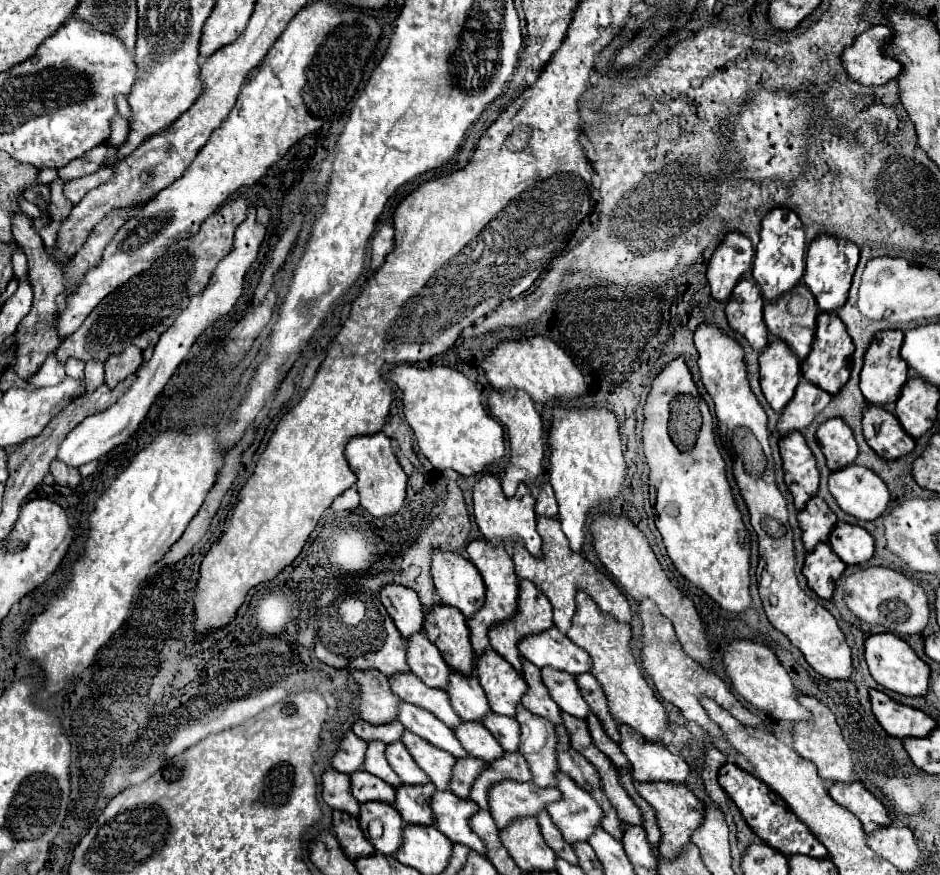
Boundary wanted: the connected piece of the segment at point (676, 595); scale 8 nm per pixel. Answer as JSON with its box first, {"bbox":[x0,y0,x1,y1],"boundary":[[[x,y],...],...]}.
{"bbox":[590,513,712,667],"boundary":[[[606,513],[596,515],[596,519],[590,525],[590,531],[592,531],[592,539],[594,539],[594,549],[600,557],[600,561],[604,563],[606,571],[616,579],[616,583],[628,595],[632,595],[636,601],[640,601],[644,597],[652,599],[658,605],[660,613],[674,623],[676,637],[682,643],[684,651],[694,661],[702,663],[704,667],[710,667],[712,655],[706,645],[706,635],[704,635],[704,627],[698,617],[698,611],[696,611],[694,603],[686,595],[682,595],[678,587],[674,587],[670,583],[670,579],[666,577],[664,569],[660,567],[654,551],[648,545],[646,535],[626,515],[606,515]]]}

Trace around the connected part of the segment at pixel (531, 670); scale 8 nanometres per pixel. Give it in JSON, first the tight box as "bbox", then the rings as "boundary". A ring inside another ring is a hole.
{"bbox":[520,657,562,725],"boundary":[[[520,657],[520,659],[522,659],[522,675],[524,675],[526,685],[528,685],[528,691],[522,697],[522,705],[528,711],[532,711],[532,713],[536,713],[536,715],[540,715],[544,719],[548,719],[550,723],[560,725],[562,723],[560,709],[556,707],[556,703],[550,699],[546,687],[542,685],[540,669],[534,667],[530,661],[526,661],[524,657]]]}

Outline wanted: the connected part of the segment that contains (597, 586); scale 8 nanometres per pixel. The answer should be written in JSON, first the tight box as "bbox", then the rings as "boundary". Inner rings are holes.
{"bbox":[512,517,632,633],"boundary":[[[540,517],[538,519],[538,533],[544,541],[542,545],[542,557],[532,557],[526,547],[522,543],[514,543],[512,545],[512,561],[516,565],[516,575],[520,579],[528,579],[532,581],[552,603],[554,607],[554,625],[558,625],[558,629],[562,633],[568,631],[570,623],[572,623],[572,615],[574,615],[574,595],[578,589],[584,589],[596,603],[598,607],[616,617],[618,621],[630,623],[632,619],[632,611],[630,611],[630,603],[628,599],[622,595],[622,591],[616,587],[616,583],[606,577],[602,571],[598,571],[582,553],[576,553],[570,549],[566,535],[560,529],[560,519],[550,519],[550,517]]]}

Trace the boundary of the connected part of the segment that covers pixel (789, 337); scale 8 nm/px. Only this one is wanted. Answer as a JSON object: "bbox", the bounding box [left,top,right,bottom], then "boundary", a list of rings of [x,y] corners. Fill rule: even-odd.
{"bbox":[764,285,818,359],"boundary":[[[798,285],[792,291],[784,293],[782,297],[778,297],[776,301],[768,301],[764,305],[764,321],[770,329],[770,333],[778,339],[784,339],[794,353],[798,355],[798,359],[804,359],[810,349],[812,349],[812,341],[814,341],[814,331],[816,331],[816,315],[818,315],[818,305],[814,295],[808,291],[806,285]],[[794,293],[802,293],[808,299],[808,309],[804,315],[790,315],[786,309],[788,299]]]}

